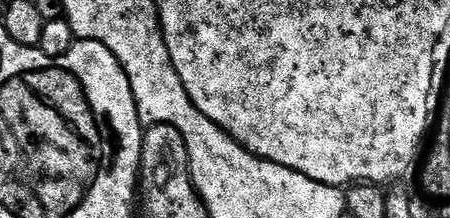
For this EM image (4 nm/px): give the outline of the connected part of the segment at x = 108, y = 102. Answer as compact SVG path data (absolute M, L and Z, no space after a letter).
M76 39L71 42L68 51L57 58L57 61L77 75L92 113L100 119L105 118L115 132L118 154L127 160L141 155L143 140L139 137L139 131L145 126L140 118L127 116L127 108L136 108L134 92L123 66L113 52L100 41Z

